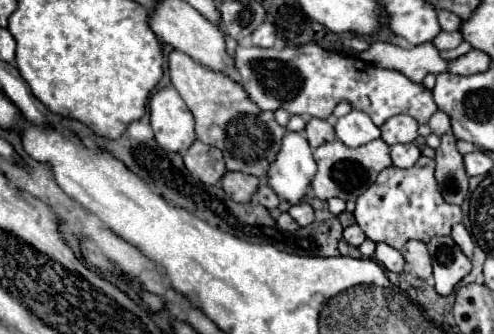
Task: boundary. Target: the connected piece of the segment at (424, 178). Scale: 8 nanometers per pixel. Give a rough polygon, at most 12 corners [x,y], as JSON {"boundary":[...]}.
{"boundary":[[435,161],[387,167],[357,197],[375,243],[449,235],[461,207],[443,203]]}

